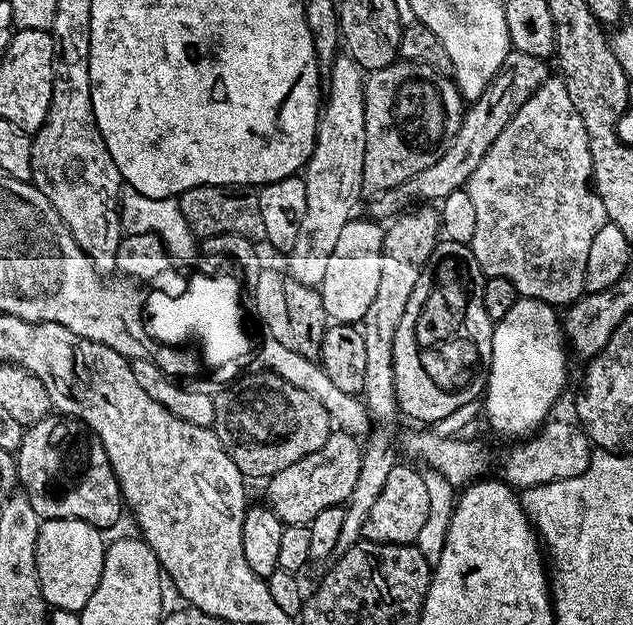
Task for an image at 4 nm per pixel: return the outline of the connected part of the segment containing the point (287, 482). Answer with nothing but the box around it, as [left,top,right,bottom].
[264,432,363,526]

